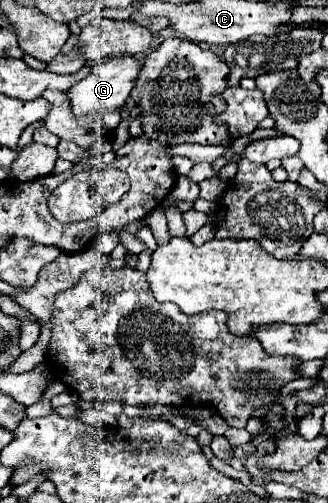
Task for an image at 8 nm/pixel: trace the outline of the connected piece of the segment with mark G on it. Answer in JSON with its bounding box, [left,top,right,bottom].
[67,55,141,117]

